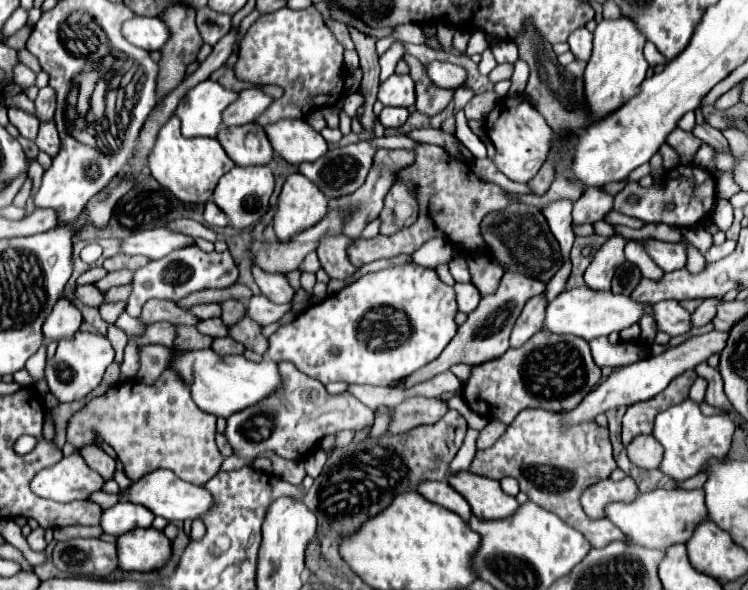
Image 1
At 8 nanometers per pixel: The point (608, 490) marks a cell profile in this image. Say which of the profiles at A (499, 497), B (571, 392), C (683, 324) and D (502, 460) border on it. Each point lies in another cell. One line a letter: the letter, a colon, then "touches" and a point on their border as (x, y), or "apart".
A: apart
B: apart
C: apart
D: touches (582, 492)

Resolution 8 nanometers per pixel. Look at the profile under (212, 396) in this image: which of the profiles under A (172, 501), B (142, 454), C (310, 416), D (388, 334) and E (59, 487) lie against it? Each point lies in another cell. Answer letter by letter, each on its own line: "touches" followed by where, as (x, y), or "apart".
A: apart
B: touches (191, 393)
C: touches (267, 397)
D: touches (272, 358)
E: apart

